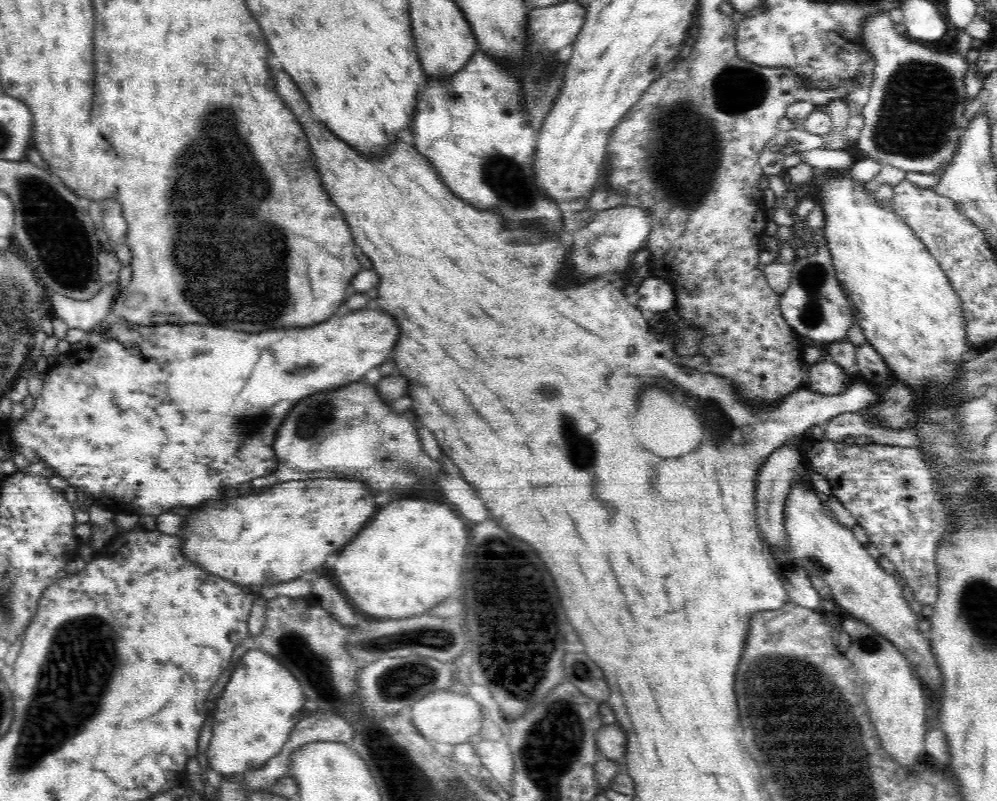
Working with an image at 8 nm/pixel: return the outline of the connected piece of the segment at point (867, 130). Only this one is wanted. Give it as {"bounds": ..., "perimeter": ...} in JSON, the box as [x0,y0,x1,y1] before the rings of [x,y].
{"bounds":[855,12,970,174],"perimeter":[[[876,12],[866,18],[862,34],[863,42],[876,64],[869,87],[869,100],[861,110],[864,126],[855,147],[864,152],[865,157],[883,166],[889,164],[904,172],[936,174],[942,166],[950,164],[960,136],[964,134],[963,113],[967,103],[964,76],[970,65],[954,50],[936,50],[923,41],[898,33],[888,12]]]}

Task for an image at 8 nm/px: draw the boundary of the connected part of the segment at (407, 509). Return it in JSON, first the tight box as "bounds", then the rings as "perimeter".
{"bounds":[333,500,470,619],"perimeter":[[[398,500],[380,508],[370,524],[338,554],[333,567],[338,589],[346,594],[360,615],[368,615],[370,619],[400,619],[428,613],[460,588],[460,580],[452,576],[465,564],[470,528],[464,522],[450,506],[428,500]]]}

